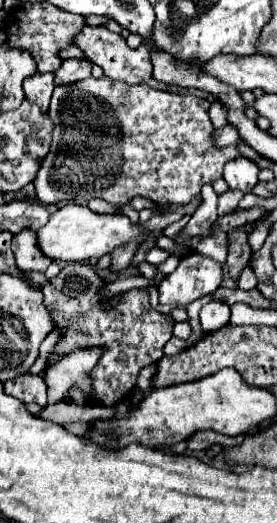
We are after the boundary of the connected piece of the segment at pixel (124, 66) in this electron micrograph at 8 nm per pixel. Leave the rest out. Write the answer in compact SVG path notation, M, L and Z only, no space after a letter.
M83 27L73 37L73 45L77 45L93 65L99 65L109 79L119 79L129 85L131 83L147 83L151 79L149 77L149 69L151 69L149 53L145 53L145 45L141 45L137 49L129 49L121 35L111 33L105 27Z

